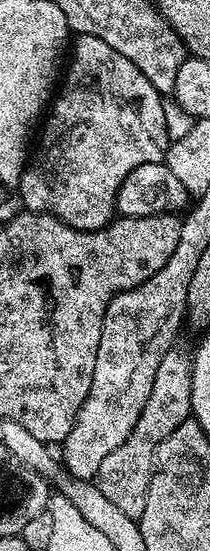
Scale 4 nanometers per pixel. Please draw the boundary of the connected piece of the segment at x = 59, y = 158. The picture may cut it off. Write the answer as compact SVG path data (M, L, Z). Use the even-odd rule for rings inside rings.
M78 35L73 40L72 50L68 55L68 63L69 59L70 68L67 71L65 68L64 78L61 80L60 86L57 88L56 94L49 104L48 114L41 124L41 127L43 126L42 136L39 139L37 136L36 146L29 156L26 169L22 173L22 180L19 181L16 191L17 194L22 194L22 203L26 206L23 208L27 212L54 215L59 221L67 223L70 227L74 227L78 231L95 231L101 227L108 226L115 218L116 208L114 202L116 201L118 190L124 181L124 177L128 177L128 173L132 173L132 169L136 169L136 165L163 162L166 157L167 147L172 142L172 135L166 132L166 107L162 104L161 95L163 92L159 88L154 87L152 81L148 81L148 77L144 77L144 73L136 66L134 61L128 57L124 57L124 53L118 53L116 49L112 49L112 45L106 45L104 41L100 41L100 37Z

